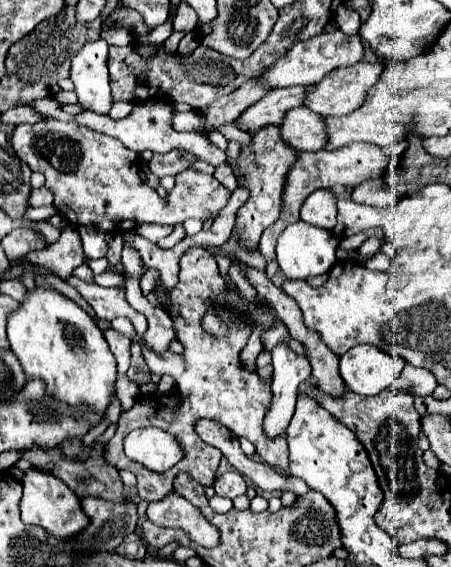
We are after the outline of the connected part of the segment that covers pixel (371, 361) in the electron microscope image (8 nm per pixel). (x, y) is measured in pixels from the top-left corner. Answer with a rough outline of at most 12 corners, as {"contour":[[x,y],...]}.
{"contour":[[373,344],[341,356],[349,390],[373,396],[389,388],[405,360]]}

